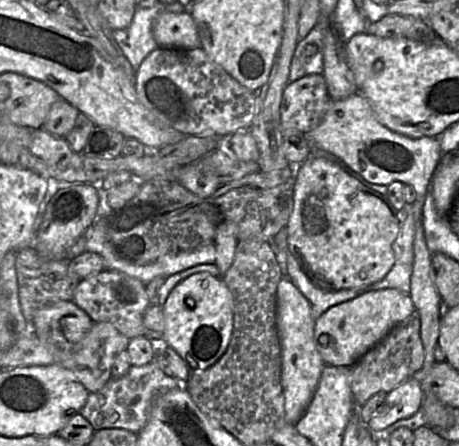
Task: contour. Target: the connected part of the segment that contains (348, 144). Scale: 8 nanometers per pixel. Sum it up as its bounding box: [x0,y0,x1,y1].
[305,89,443,196]

